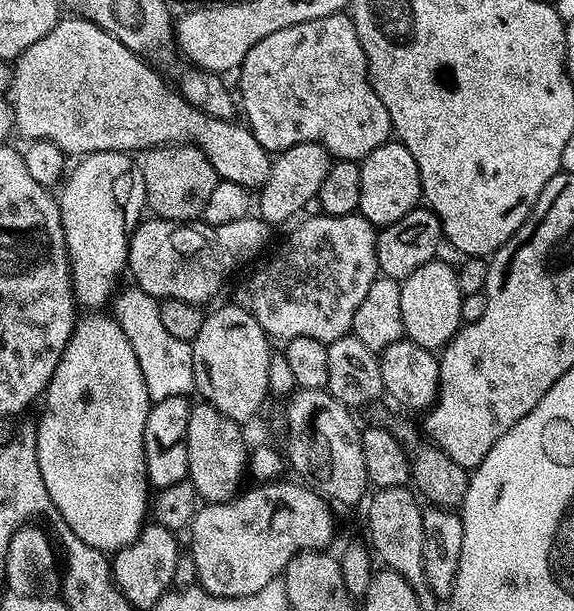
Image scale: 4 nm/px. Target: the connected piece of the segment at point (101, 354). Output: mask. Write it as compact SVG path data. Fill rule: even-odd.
M82 316L73 326L73 334L59 359L59 367L55 367L55 375L45 388L44 401L45 410L36 427L39 471L43 471L47 495L51 495L51 503L55 503L67 527L71 527L83 543L112 555L141 534L151 505L151 486L145 476L143 451L143 427L147 427L151 400L139 361L112 316Z

